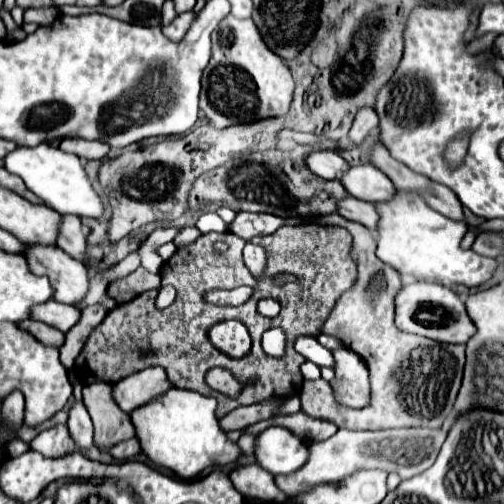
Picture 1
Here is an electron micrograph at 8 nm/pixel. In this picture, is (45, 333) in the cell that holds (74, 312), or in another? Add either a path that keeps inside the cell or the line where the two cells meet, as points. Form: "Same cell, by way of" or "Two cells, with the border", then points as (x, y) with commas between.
Two cells, with the border (31, 318), (47, 323), (50, 327), (58, 329), (58, 331), (65, 334)

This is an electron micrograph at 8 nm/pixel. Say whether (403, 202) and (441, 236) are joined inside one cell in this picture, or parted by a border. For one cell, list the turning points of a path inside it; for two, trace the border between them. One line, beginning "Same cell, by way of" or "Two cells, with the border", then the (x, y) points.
Same cell, by way of (423, 235)

